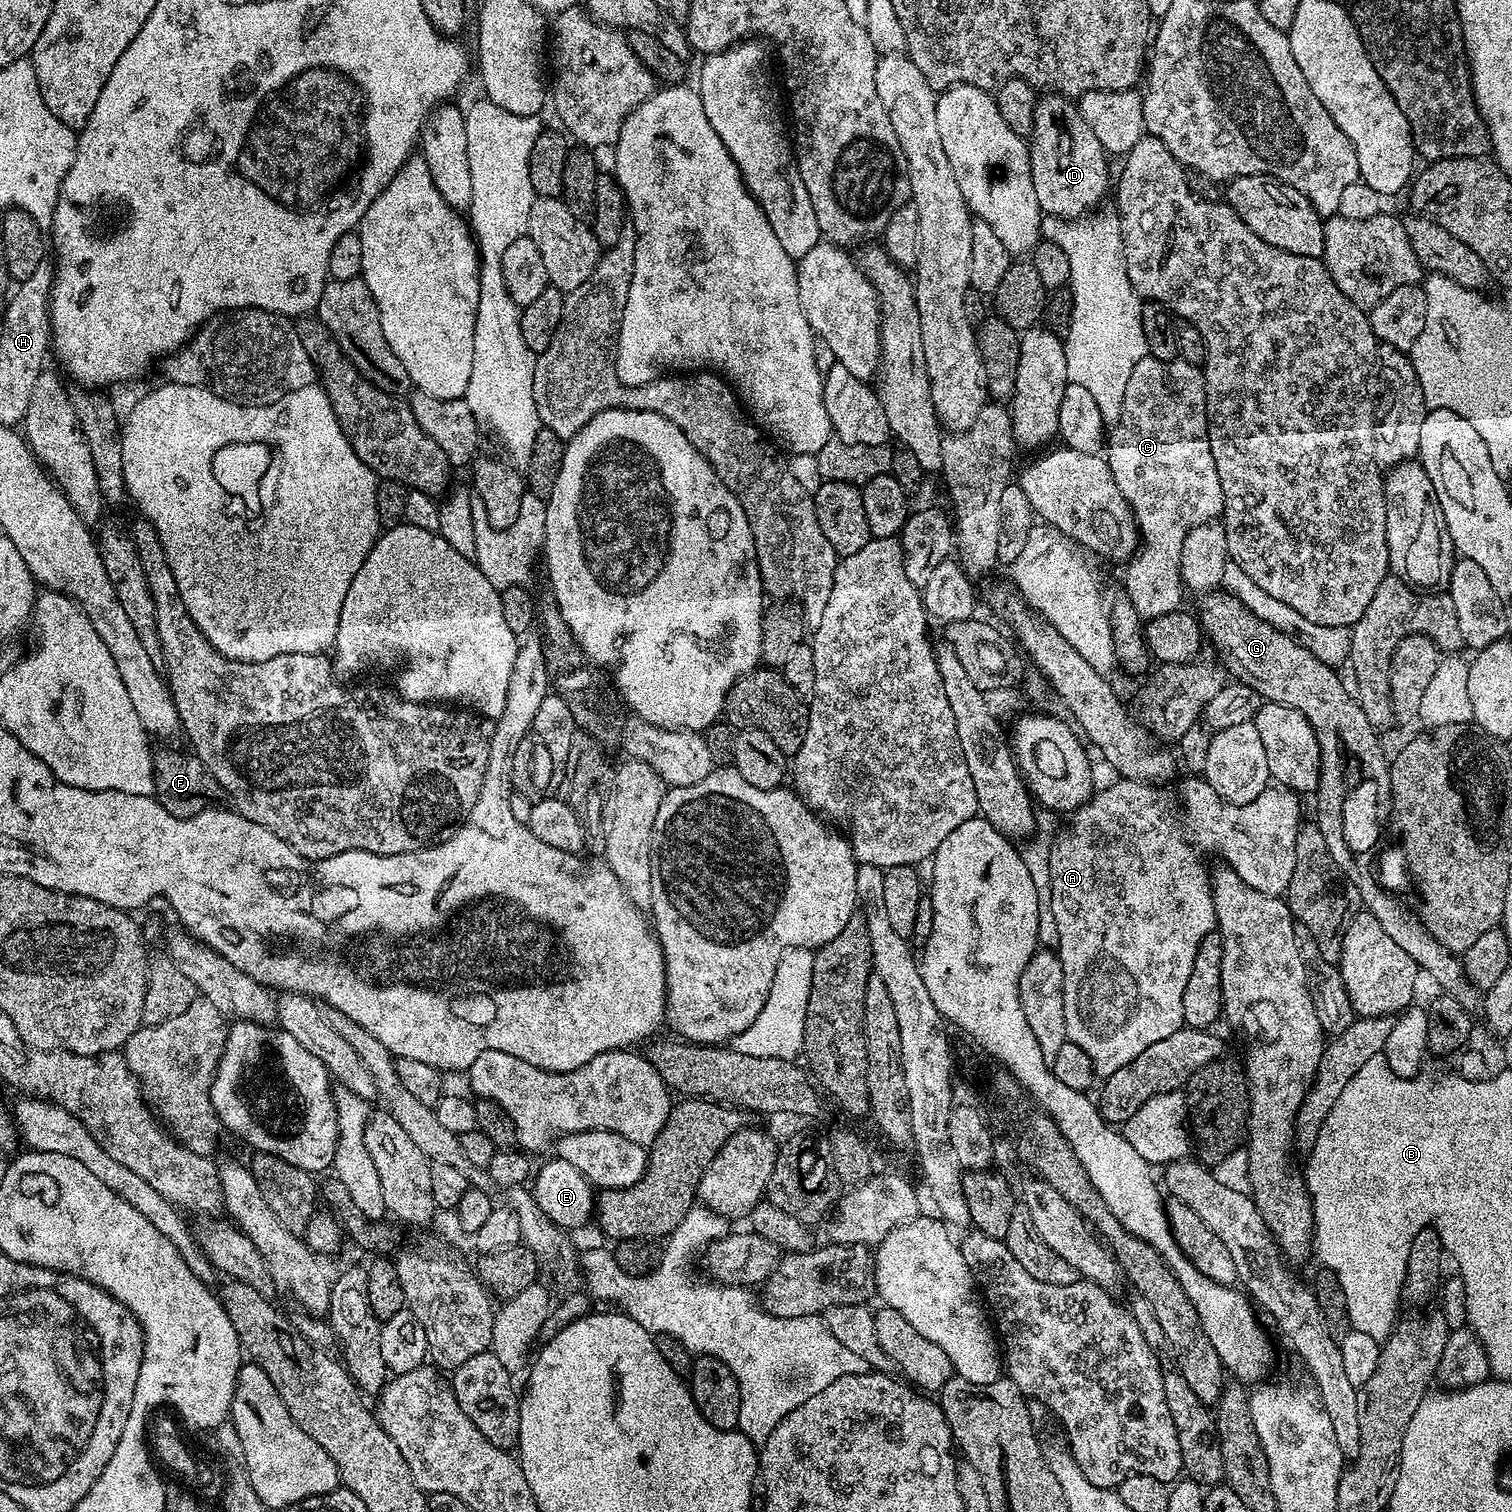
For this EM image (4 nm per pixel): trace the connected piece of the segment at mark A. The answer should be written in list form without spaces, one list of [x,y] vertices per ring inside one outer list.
[[[1123,778],[1116,783],[1095,793],[1092,799],[1081,808],[1071,813],[1068,825],[1047,845],[1050,858],[1050,894],[1054,898],[1054,923],[1058,926],[1058,955],[1062,962],[1064,975],[1064,1013],[1066,1014],[1066,1034],[1068,1040],[1074,1042],[1090,1058],[1097,1077],[1107,1078],[1114,1070],[1122,1070],[1142,1050],[1154,1046],[1154,1042],[1162,1042],[1162,1038],[1170,1038],[1179,1028],[1185,1027],[1182,1014],[1182,994],[1186,990],[1186,982],[1190,978],[1190,970],[1194,968],[1194,954],[1198,954],[1198,946],[1202,938],[1206,938],[1216,928],[1216,911],[1212,901],[1210,872],[1200,865],[1200,856],[1194,845],[1188,841],[1180,820],[1168,800],[1159,792],[1159,787],[1151,783]]]

